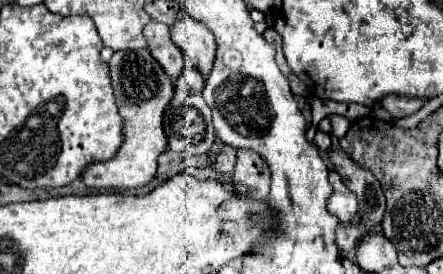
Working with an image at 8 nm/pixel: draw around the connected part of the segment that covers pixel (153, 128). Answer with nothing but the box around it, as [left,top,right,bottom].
[83,49,175,189]

